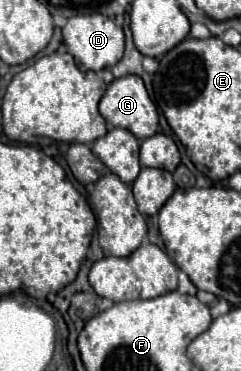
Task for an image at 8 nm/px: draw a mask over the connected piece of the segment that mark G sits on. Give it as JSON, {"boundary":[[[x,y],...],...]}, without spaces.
{"boundary":[[[126,75],[126,77],[114,79],[108,85],[104,97],[100,99],[100,107],[98,109],[100,109],[100,115],[106,119],[108,125],[128,129],[136,139],[148,139],[150,135],[158,133],[158,111],[156,111],[156,105],[148,97],[144,81],[138,75]]]}

